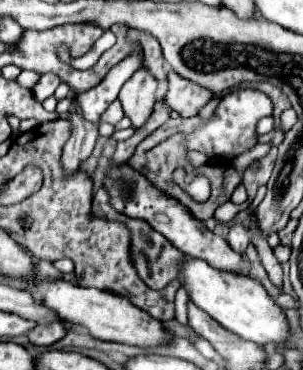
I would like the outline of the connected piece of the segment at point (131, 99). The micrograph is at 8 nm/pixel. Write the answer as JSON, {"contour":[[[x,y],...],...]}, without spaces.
{"contour":[[[139,69],[131,75],[131,79],[123,85],[119,93],[119,101],[123,105],[125,117],[131,119],[133,129],[145,125],[145,121],[153,113],[153,105],[157,101],[157,81],[147,69]]]}

